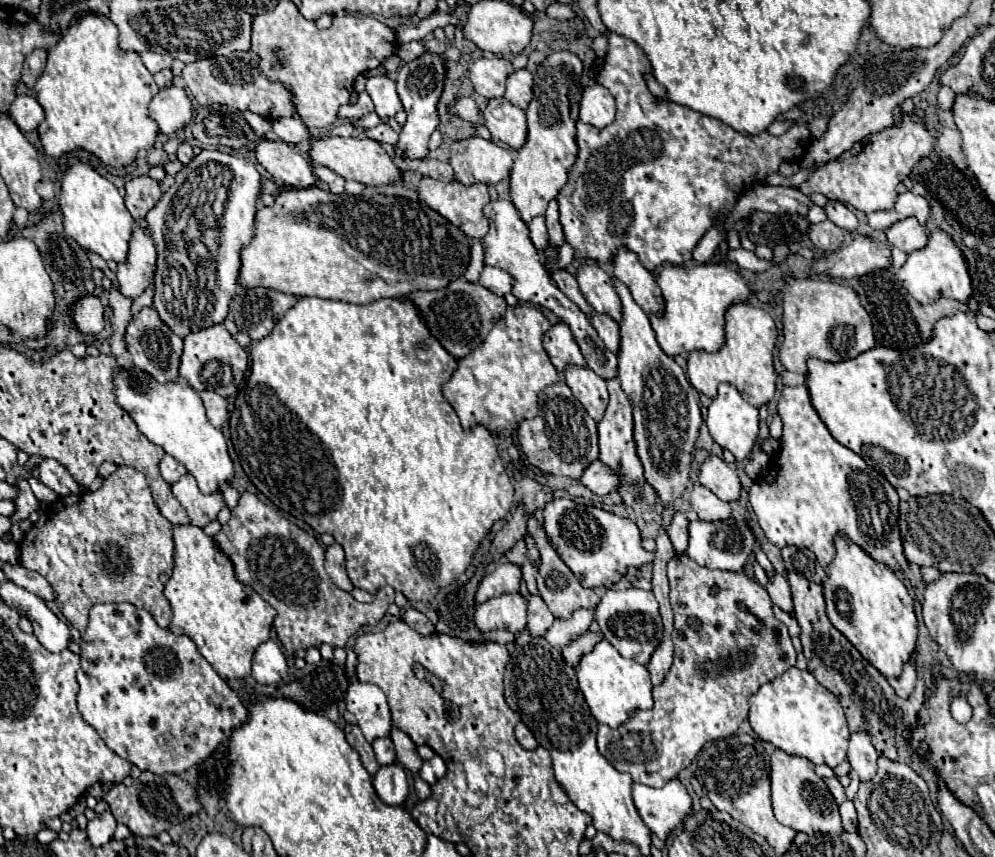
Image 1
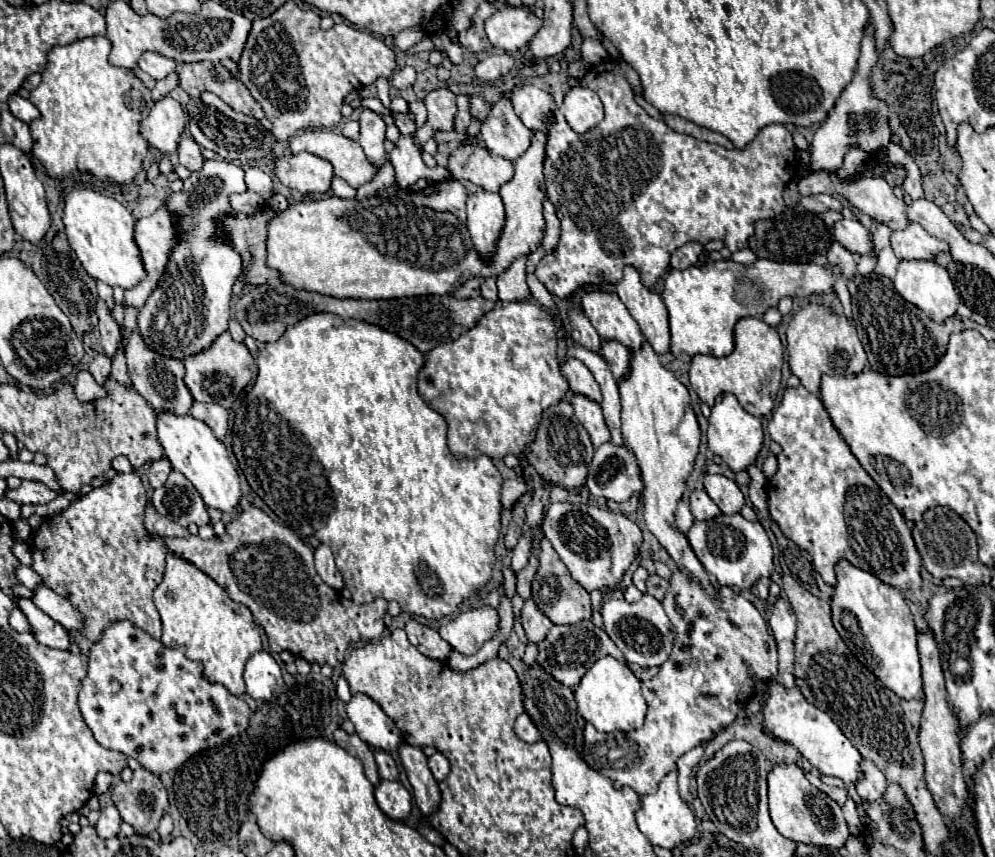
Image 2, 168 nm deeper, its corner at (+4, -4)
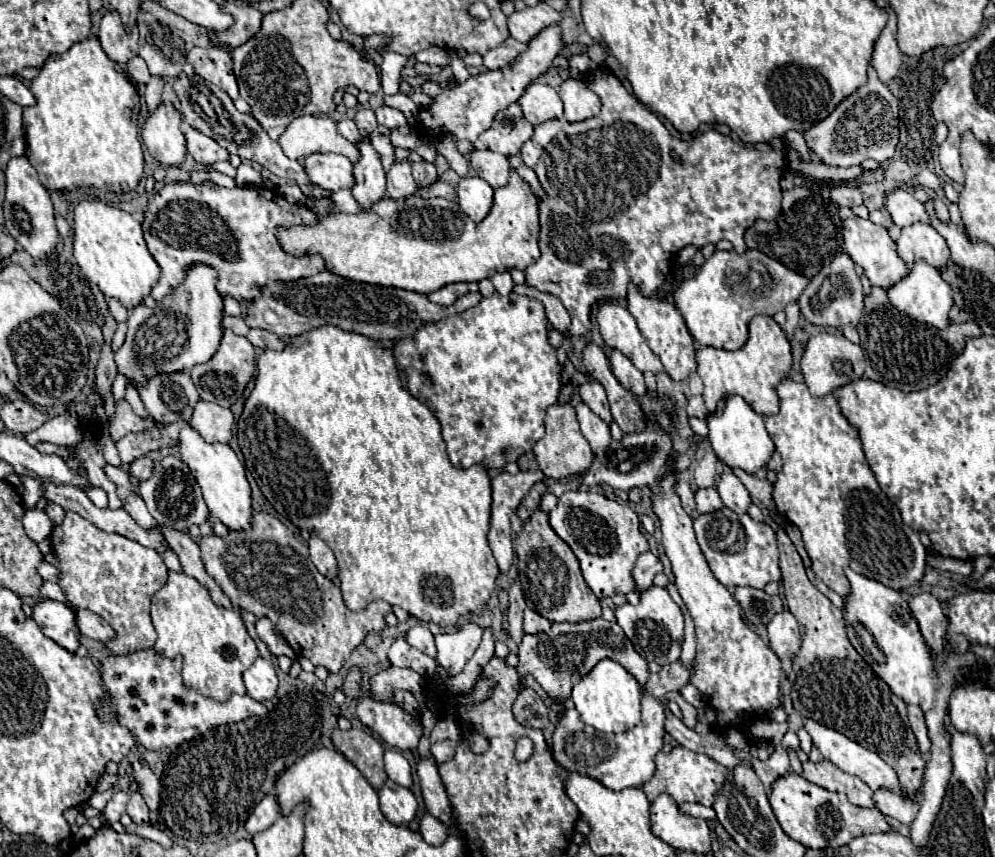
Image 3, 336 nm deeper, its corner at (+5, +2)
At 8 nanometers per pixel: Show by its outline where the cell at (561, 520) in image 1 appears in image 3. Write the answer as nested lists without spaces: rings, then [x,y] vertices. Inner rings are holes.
[[[565,491],[561,497],[559,497],[559,503],[557,507],[549,513],[549,521],[551,521],[551,527],[555,529],[555,533],[573,549],[573,553],[577,555],[579,563],[581,563],[581,571],[583,571],[583,577],[585,577],[585,583],[589,585],[589,589],[597,595],[597,599],[603,599],[603,597],[613,597],[615,593],[621,593],[621,595],[627,595],[631,591],[635,593],[641,593],[637,591],[637,583],[631,575],[633,567],[635,567],[635,561],[641,553],[649,551],[649,543],[645,539],[645,535],[641,533],[641,525],[639,525],[639,519],[637,519],[637,513],[629,507],[629,505],[623,505],[623,503],[617,503],[613,499],[607,499],[605,495],[601,493],[587,493],[587,491]]]

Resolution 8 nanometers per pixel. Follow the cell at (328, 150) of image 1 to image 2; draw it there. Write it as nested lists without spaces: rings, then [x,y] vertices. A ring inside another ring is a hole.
[[[322,129],[304,131],[302,135],[290,139],[288,149],[292,153],[308,151],[316,157],[330,161],[334,167],[334,175],[344,179],[354,189],[362,187],[364,183],[376,177],[376,167],[368,163],[364,149],[356,141],[334,131],[322,131]]]

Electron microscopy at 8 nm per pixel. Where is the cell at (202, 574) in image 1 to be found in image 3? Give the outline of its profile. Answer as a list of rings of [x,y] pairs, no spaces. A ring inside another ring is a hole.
[[[169,571],[169,579],[163,585],[161,591],[155,593],[155,597],[151,599],[151,617],[153,617],[153,625],[157,631],[157,641],[153,645],[155,653],[167,657],[167,659],[175,659],[177,655],[183,657],[183,667],[181,667],[181,677],[183,683],[191,689],[195,689],[197,693],[203,693],[205,697],[211,697],[219,703],[227,701],[227,697],[231,697],[231,693],[245,693],[245,685],[243,685],[243,671],[249,669],[255,661],[255,657],[259,657],[257,647],[253,643],[253,639],[249,637],[247,629],[243,627],[243,621],[237,613],[217,607],[207,589],[193,577],[183,575],[183,573],[175,573]]]

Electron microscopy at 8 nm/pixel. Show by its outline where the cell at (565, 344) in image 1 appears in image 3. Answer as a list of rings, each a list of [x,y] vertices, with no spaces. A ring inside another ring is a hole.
[[[589,381],[585,385],[581,385],[581,399],[583,403],[589,405],[589,409],[593,413],[597,413],[607,425],[613,423],[613,417],[611,417],[611,411],[609,411],[609,401],[607,401],[607,395],[605,395],[605,389],[601,383],[597,381]]]

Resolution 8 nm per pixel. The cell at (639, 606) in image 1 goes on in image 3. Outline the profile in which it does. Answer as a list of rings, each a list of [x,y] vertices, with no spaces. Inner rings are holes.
[[[651,587],[643,591],[639,605],[625,603],[623,607],[615,609],[617,623],[625,631],[625,635],[631,639],[635,651],[643,655],[647,661],[655,661],[659,665],[675,663],[681,655],[681,643],[683,643],[683,613],[681,607],[671,599],[669,591],[665,587]]]

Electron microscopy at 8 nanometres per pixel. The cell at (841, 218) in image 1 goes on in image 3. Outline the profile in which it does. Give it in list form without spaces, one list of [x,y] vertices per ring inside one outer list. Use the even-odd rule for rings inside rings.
[[[853,217],[853,219],[845,219],[843,221],[843,237],[845,237],[845,249],[847,255],[865,271],[865,277],[869,279],[871,287],[881,287],[881,289],[889,289],[891,285],[895,285],[897,281],[901,281],[903,277],[907,277],[907,265],[905,261],[897,255],[897,245],[895,241],[889,237],[889,231],[881,225],[871,223],[869,219],[861,219],[861,217]]]

